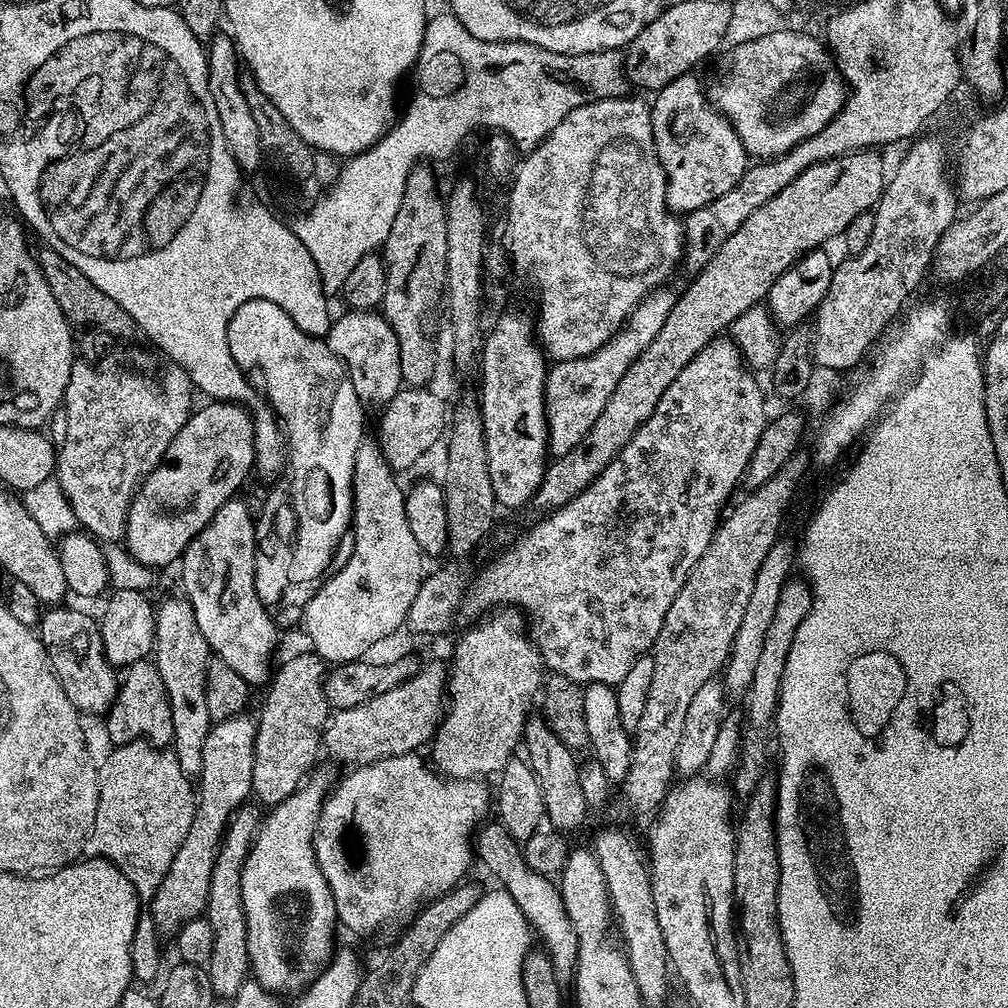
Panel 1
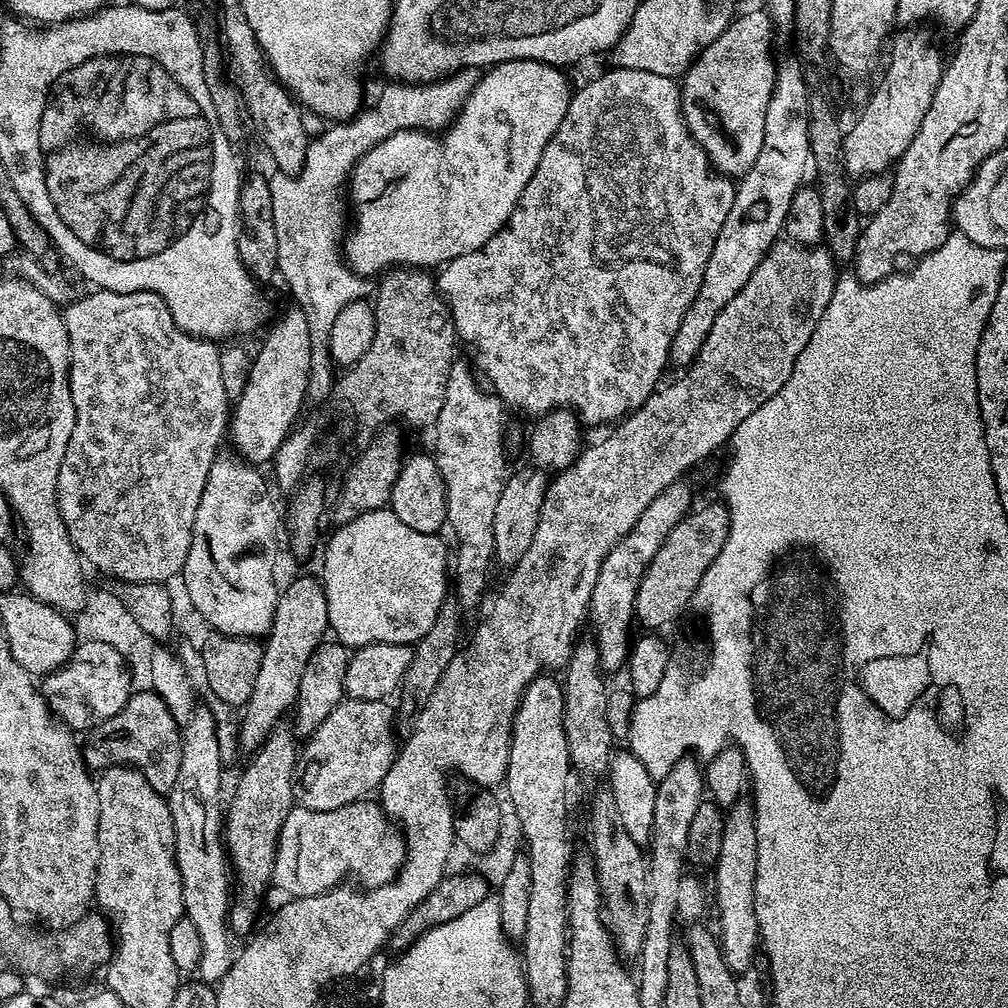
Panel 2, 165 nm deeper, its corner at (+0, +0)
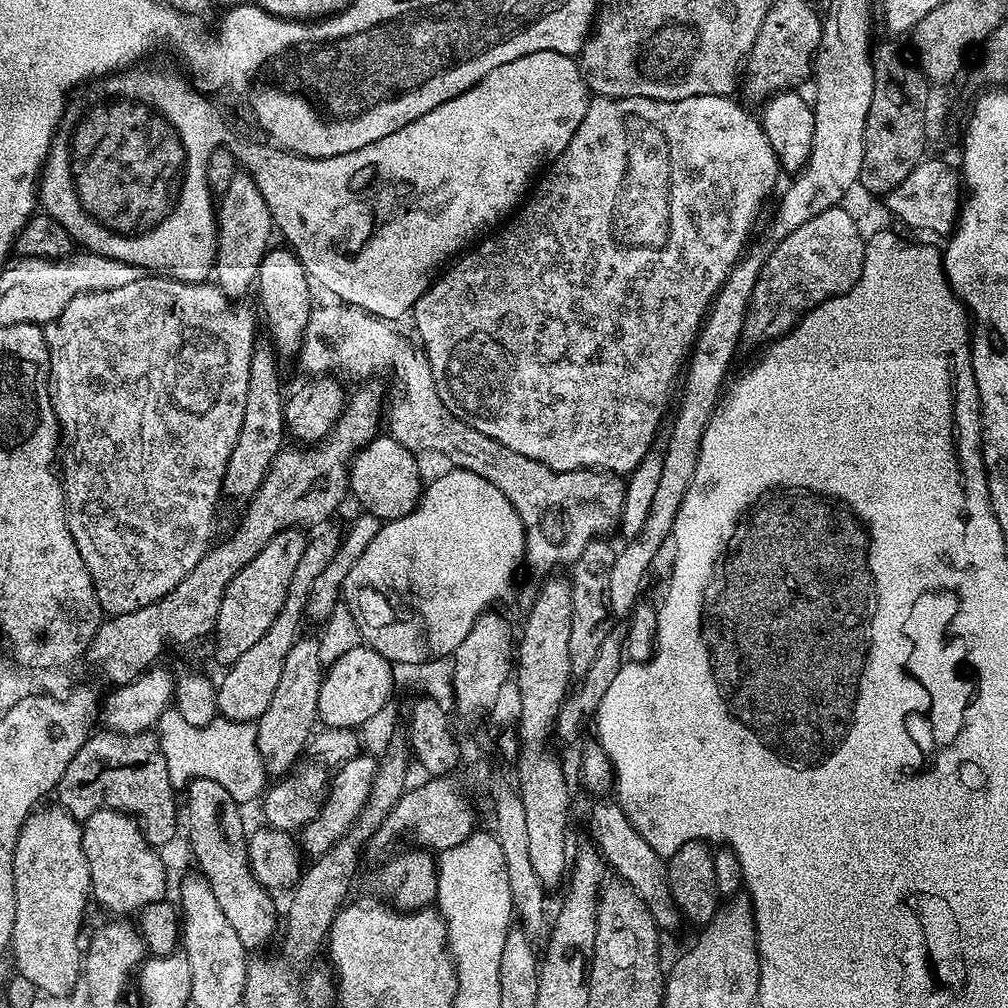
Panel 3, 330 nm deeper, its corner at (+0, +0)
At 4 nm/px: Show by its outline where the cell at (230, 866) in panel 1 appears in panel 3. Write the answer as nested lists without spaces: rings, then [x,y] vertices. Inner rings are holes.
[[[304,634],[293,642],[282,666],[278,686],[274,689],[274,698],[270,698],[270,706],[266,706],[265,712],[255,721],[258,754],[261,755],[265,773],[272,775],[273,772],[276,778],[283,777],[300,759],[318,724],[318,694],[322,690],[326,671],[318,648],[315,635]]]

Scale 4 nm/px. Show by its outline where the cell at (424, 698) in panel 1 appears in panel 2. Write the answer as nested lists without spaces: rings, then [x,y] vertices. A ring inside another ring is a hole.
[[[341,700],[330,718],[303,741],[298,752],[294,796],[299,807],[315,812],[338,810],[375,793],[396,760],[398,740],[392,737],[394,712],[383,700]]]

